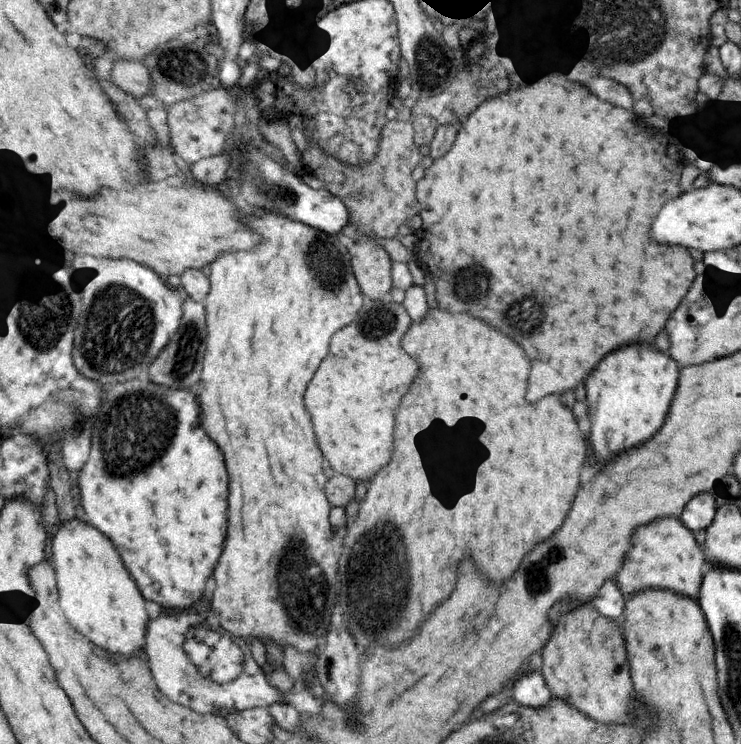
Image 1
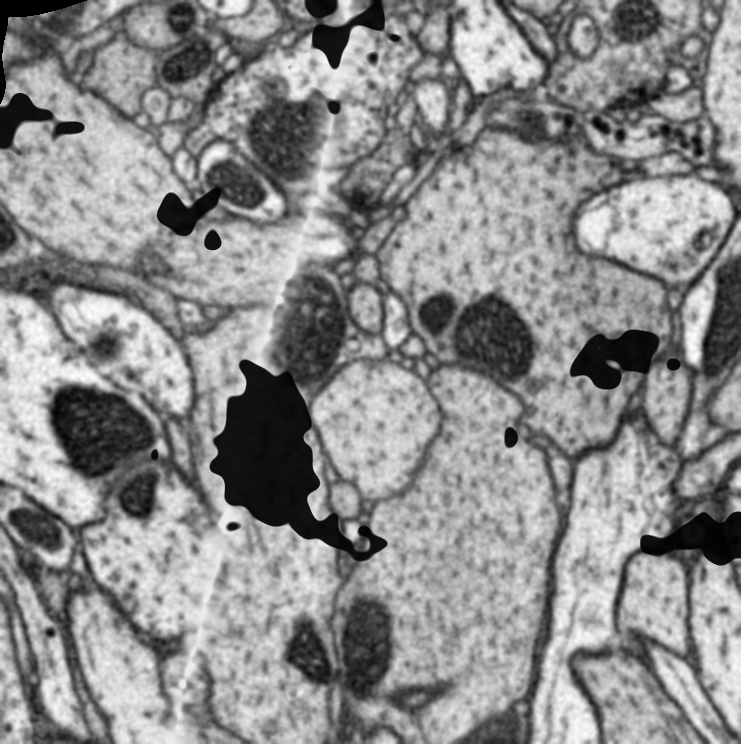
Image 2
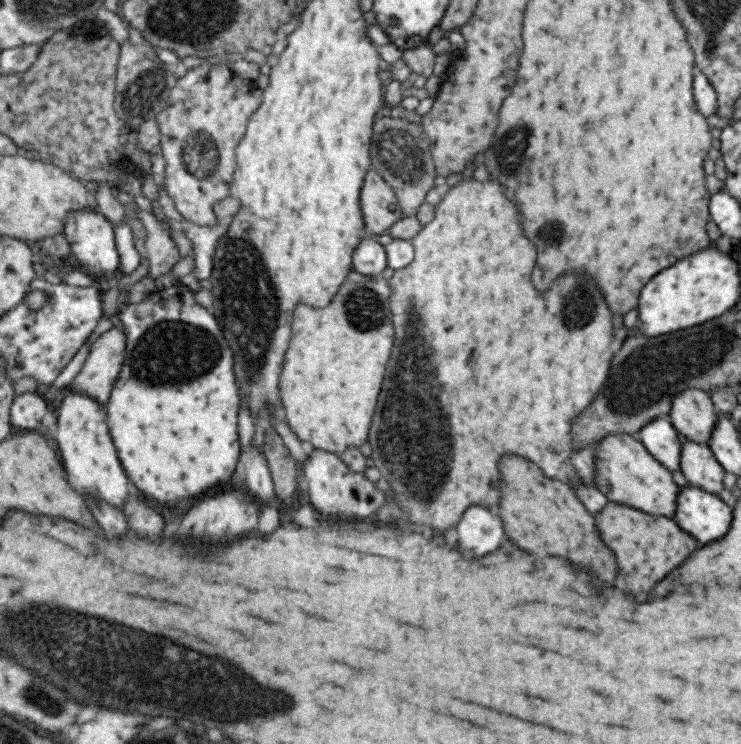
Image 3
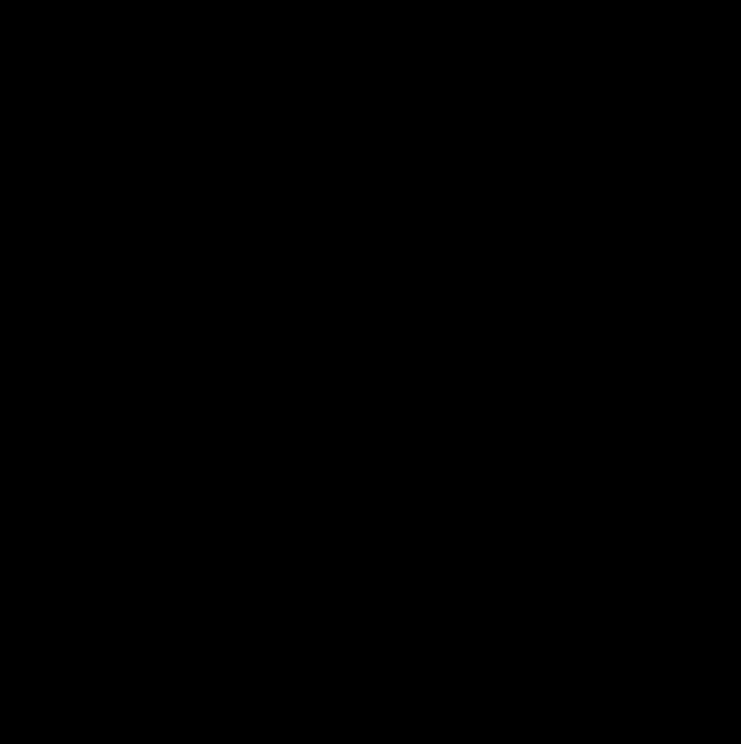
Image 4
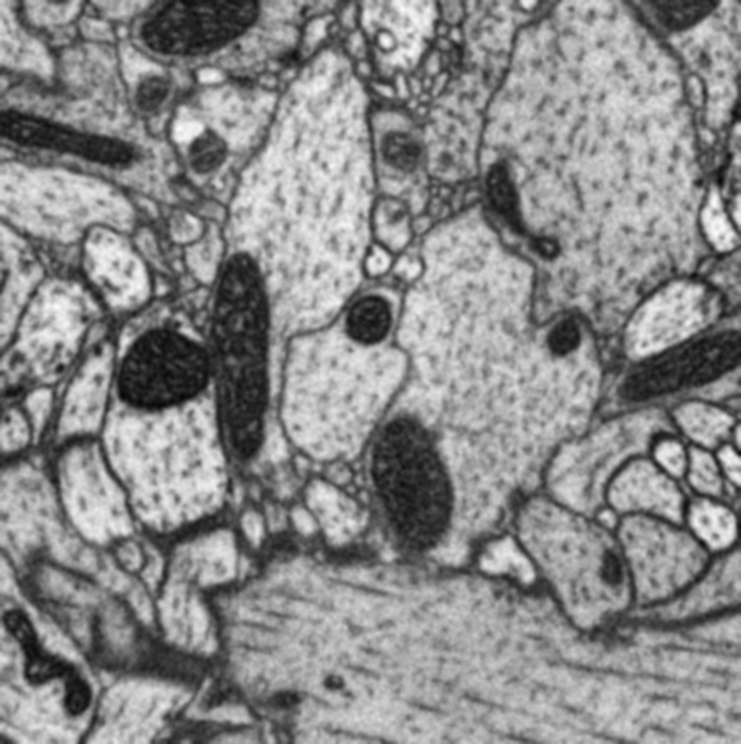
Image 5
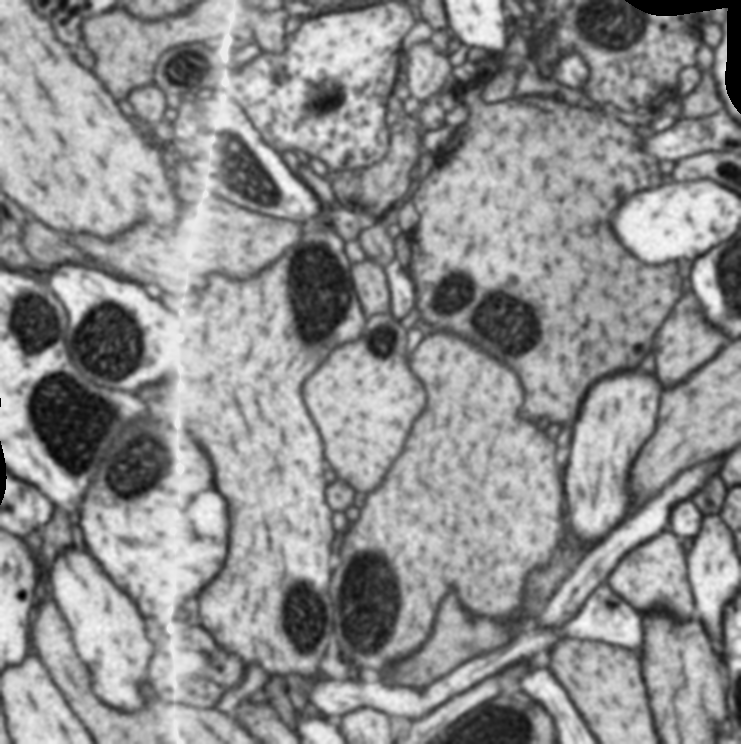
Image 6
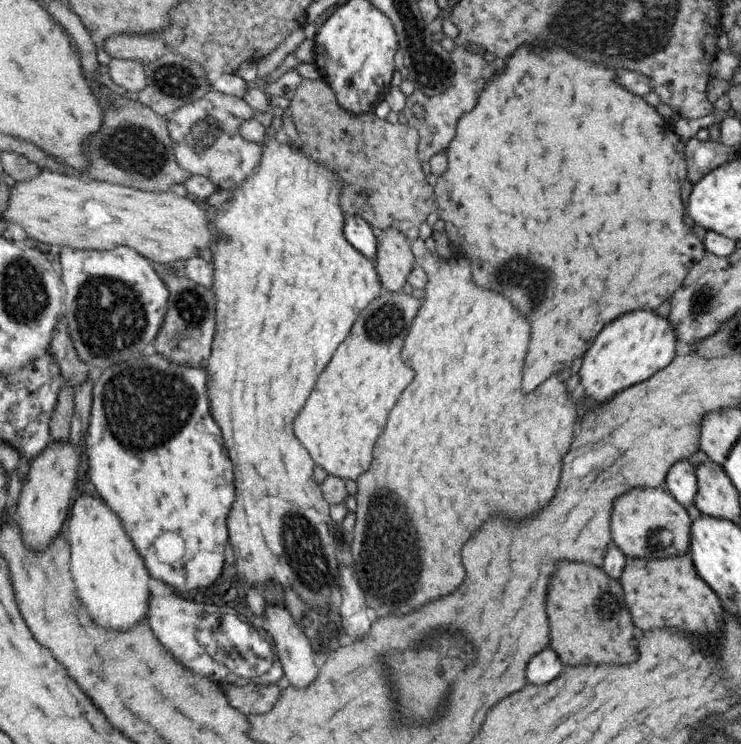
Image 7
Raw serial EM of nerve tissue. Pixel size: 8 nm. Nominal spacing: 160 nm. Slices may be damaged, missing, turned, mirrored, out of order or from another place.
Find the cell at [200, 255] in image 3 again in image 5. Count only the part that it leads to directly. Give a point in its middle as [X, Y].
[183, 227]

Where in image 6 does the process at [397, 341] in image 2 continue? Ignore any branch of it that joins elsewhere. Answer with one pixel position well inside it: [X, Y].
[402, 295]

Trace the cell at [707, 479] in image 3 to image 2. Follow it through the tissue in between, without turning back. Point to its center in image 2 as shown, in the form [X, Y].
[725, 657]

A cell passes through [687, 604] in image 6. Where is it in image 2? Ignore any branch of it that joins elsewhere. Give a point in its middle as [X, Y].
[654, 601]

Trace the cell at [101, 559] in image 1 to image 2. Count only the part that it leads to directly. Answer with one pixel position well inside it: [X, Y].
[121, 673]

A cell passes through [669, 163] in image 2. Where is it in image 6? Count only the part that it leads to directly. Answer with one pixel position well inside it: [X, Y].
[736, 173]

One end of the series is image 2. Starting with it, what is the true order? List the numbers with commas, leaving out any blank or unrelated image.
2, 6, 1, 7, 5, 3

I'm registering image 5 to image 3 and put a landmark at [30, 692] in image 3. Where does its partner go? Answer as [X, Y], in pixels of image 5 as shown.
[30, 702]

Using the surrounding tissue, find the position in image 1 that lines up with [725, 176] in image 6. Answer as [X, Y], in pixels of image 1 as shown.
[726, 183]

